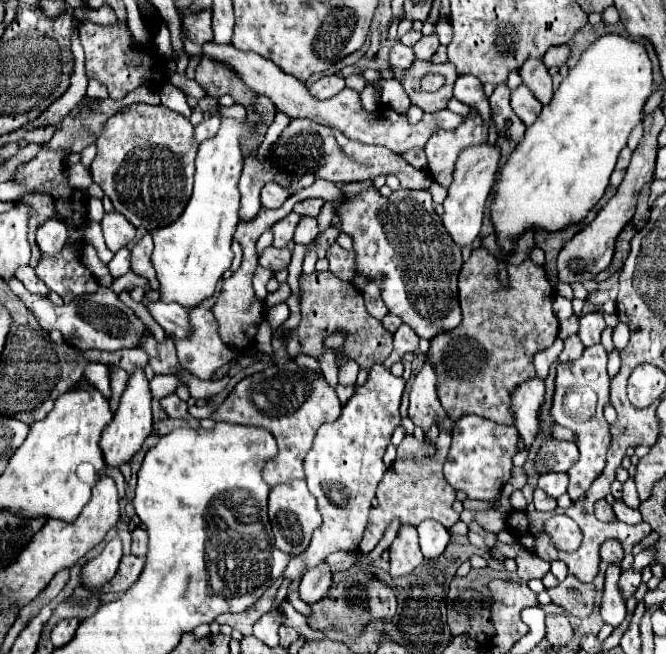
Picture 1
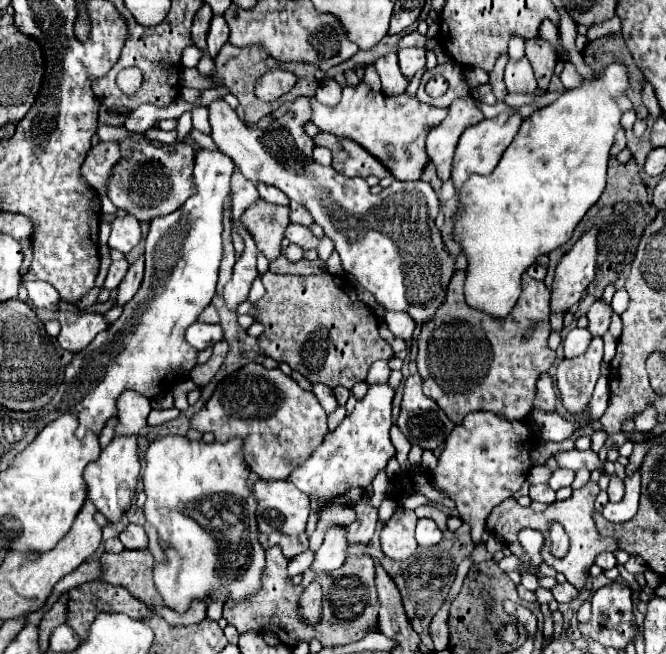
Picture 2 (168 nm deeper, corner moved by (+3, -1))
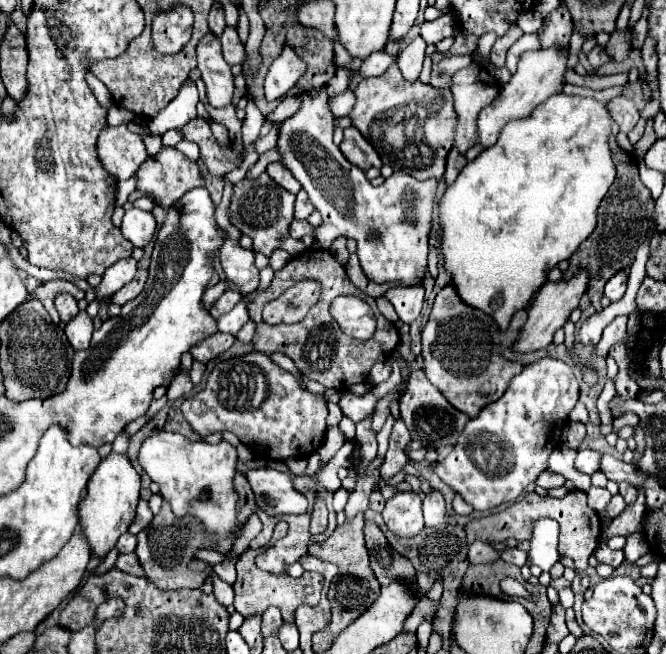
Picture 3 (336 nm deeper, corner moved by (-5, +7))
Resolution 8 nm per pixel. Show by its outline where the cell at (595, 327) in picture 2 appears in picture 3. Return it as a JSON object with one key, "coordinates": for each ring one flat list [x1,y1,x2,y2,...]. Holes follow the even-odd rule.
{"coordinates":[[624,270,616,272,608,282,606,282,606,288,604,288,604,296,608,296,612,302,614,300,620,300,626,292,626,280,628,280,628,274]]}

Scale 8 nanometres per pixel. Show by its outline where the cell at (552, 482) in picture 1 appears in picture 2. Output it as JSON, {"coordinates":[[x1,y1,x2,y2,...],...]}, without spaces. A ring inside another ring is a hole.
{"coordinates":[[556,470,556,472,552,474,552,478,548,480,548,486,556,492,556,490,560,490,560,488,564,488,564,486,570,486,572,480,574,480,574,472,568,472,568,470]]}

